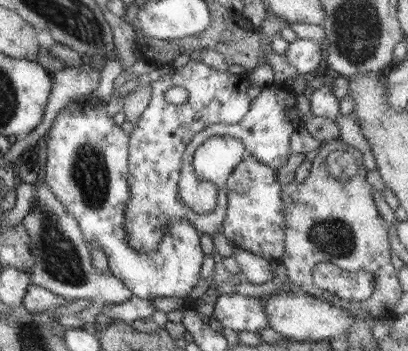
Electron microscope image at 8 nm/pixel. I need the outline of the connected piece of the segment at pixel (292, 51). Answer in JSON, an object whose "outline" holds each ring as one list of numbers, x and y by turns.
{"outline":[[297,37,288,48,284,55,289,65,295,67,299,74,315,71,319,66,325,64,325,52,319,42]]}

